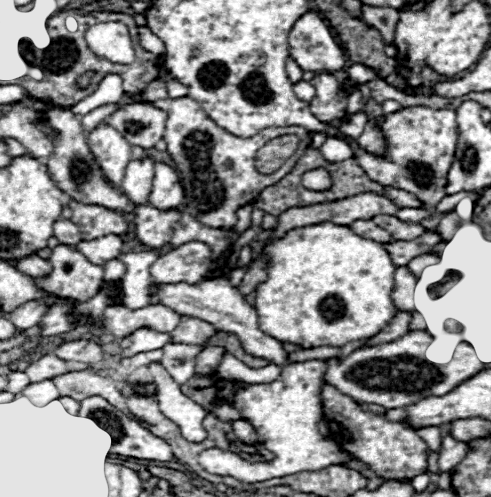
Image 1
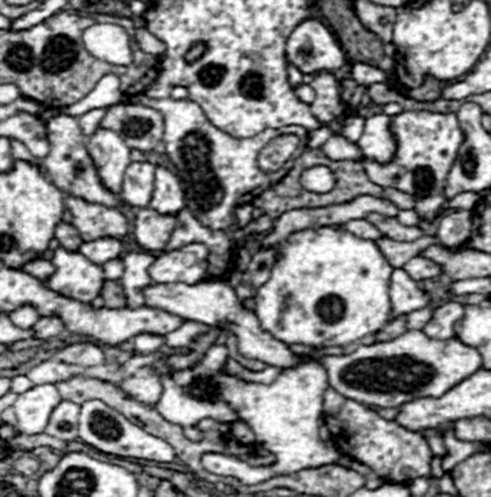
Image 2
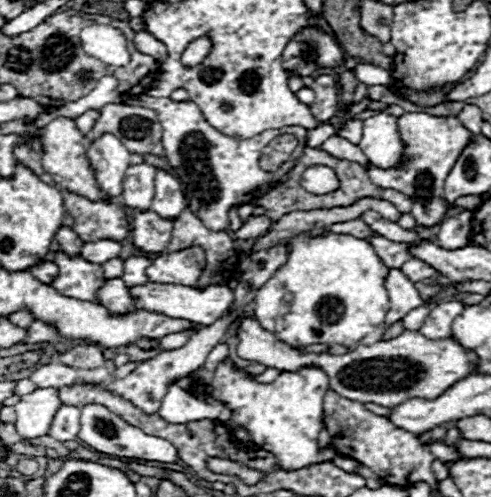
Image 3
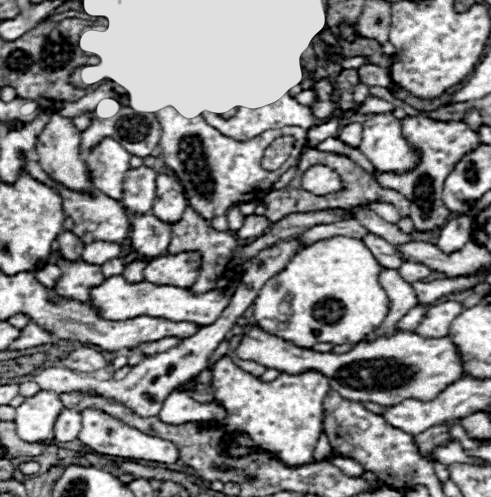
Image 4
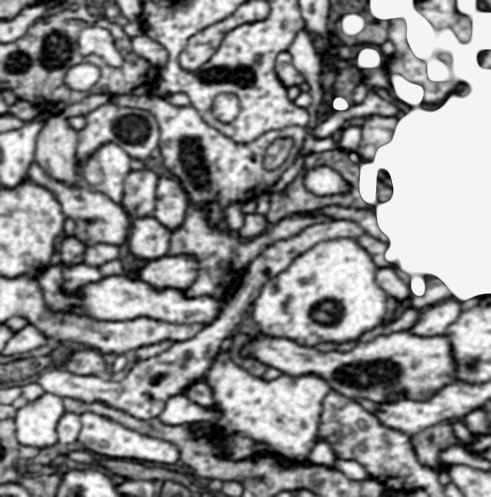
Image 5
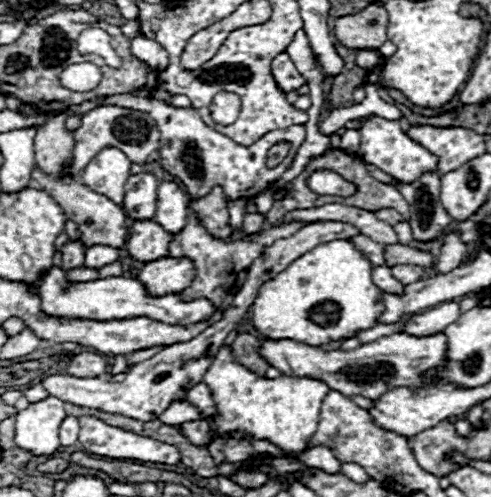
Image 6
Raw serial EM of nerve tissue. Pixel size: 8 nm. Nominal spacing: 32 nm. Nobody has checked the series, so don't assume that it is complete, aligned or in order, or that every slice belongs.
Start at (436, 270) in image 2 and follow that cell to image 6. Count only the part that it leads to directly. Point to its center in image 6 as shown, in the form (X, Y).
(406, 273)

